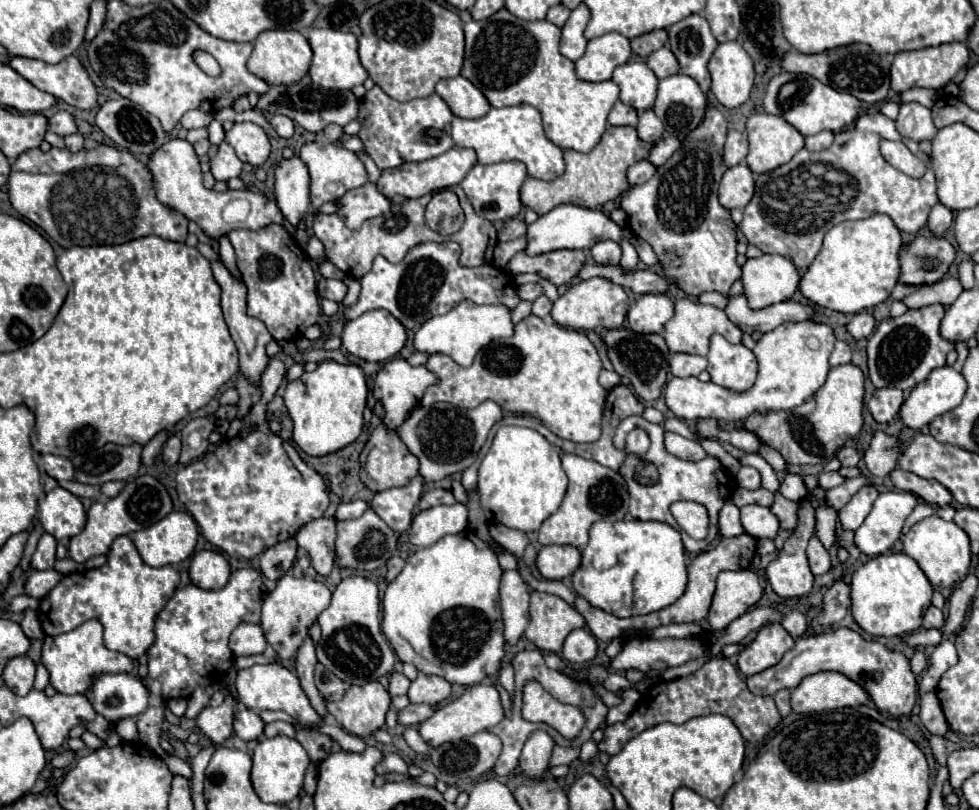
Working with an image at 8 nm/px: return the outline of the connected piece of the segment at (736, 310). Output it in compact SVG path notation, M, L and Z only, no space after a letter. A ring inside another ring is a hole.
M744 295L728 297L724 311L732 319L732 323L738 325L744 333L754 333L754 331L768 333L768 331L776 329L780 323L814 317L814 309L810 309L802 303L796 303L796 301L782 301L782 303L774 303L774 305L766 307L766 309L754 311L748 307L748 299Z

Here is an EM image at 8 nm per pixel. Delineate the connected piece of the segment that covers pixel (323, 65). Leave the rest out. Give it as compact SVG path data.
M310 27L308 41L314 51L314 59L310 65L310 77L314 83L322 85L324 89L352 89L354 85L362 85L368 79L368 73L358 59L356 37L351 32L342 32L336 27Z

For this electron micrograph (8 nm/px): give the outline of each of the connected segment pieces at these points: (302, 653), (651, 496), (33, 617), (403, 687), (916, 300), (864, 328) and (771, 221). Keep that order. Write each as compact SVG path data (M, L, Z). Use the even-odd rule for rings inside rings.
M308 637L304 641L304 647L300 647L300 651L296 653L296 675L300 679L300 685L306 693L306 697L310 699L310 705L316 709L316 713L320 717L326 717L328 715L326 701L314 685L314 665L316 663L318 663L318 659L316 659L316 653L314 653L314 643Z
M628 417L624 419L616 433L614 433L614 447L616 449L624 449L624 441L626 441L626 435L632 431L632 429L644 429L650 437L650 449L646 453L646 461L648 463L654 463L658 467L658 473L660 473L660 479L658 483L654 485L640 485L636 479L634 479L634 469L638 465L638 457L634 455L626 455L622 467L620 467L620 475L626 479L626 485L628 485L628 493L630 495L629 513L632 517L640 519L640 521L662 521L662 523L668 523L672 525L674 529L680 529L676 519L672 517L672 513L668 511L670 503L674 501L696 501L696 503L702 503L708 513L710 513L710 537L706 537L704 541L696 541L692 539L690 535L682 533L682 541L684 541L684 547L686 551L690 553L702 553L708 549L708 545L716 539L718 535L718 527L716 527L716 521L718 521L718 511L722 509L722 505L726 503L726 499L730 499L730 495L734 493L734 479L726 473L726 469L722 467L720 459L716 457L704 457L700 461L686 461L670 455L666 449L664 449L664 441L662 441L662 435L664 435L664 429L662 425L654 425L642 417Z
M26 609L24 611L20 627L22 627L24 635L28 635L30 639L44 639L44 631L40 627L40 621L38 621L38 615L36 615L34 609Z
M392 673L392 677L390 677L390 695L392 697L396 697L396 695L406 695L408 693L408 685L410 685L410 681L402 675L402 673Z
M944 279L938 281L934 285L924 285L918 291L914 291L912 295L904 297L904 305L910 309L916 307L924 307L924 305L932 305L932 303L940 303L940 305L952 305L956 301L956 297L962 293L962 285L958 279Z
M858 313L858 315L854 315L850 321L848 321L848 333L852 335L852 337L856 337L856 339L862 339L862 337L870 337L872 335L872 331L874 331L874 327L876 327L876 321L874 321L874 317L870 315L870 313Z
M864 113L854 121L852 129L840 131L834 137L834 143L828 147L828 151L808 151L800 149L792 161L780 165L778 169L770 173L762 173L756 177L756 193L752 201L744 207L744 219L740 223L740 229L744 237L748 239L750 245L758 247L762 253L778 253L784 257L790 257L790 261L800 269L808 269L812 261L816 259L818 251L822 249L822 239L828 229L834 225L848 221L848 219L866 219L874 213L886 213L892 217L896 227L904 233L918 233L926 221L928 221L928 211L938 203L936 195L936 179L928 163L928 155L924 155L918 149L918 143L912 139L906 139L898 133L896 123L888 119L882 113ZM890 139L890 141L902 141L912 153L918 153L918 157L928 165L926 173L920 179L908 177L906 173L894 169L892 165L886 163L886 159L880 155L880 141Z

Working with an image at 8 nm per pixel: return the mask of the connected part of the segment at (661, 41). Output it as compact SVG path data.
M664 29L650 31L650 33L646 33L646 35L640 35L640 37L634 37L634 39L632 39L632 51L634 51L638 57L646 59L652 51L664 47L666 41L668 41L668 33L666 33Z

